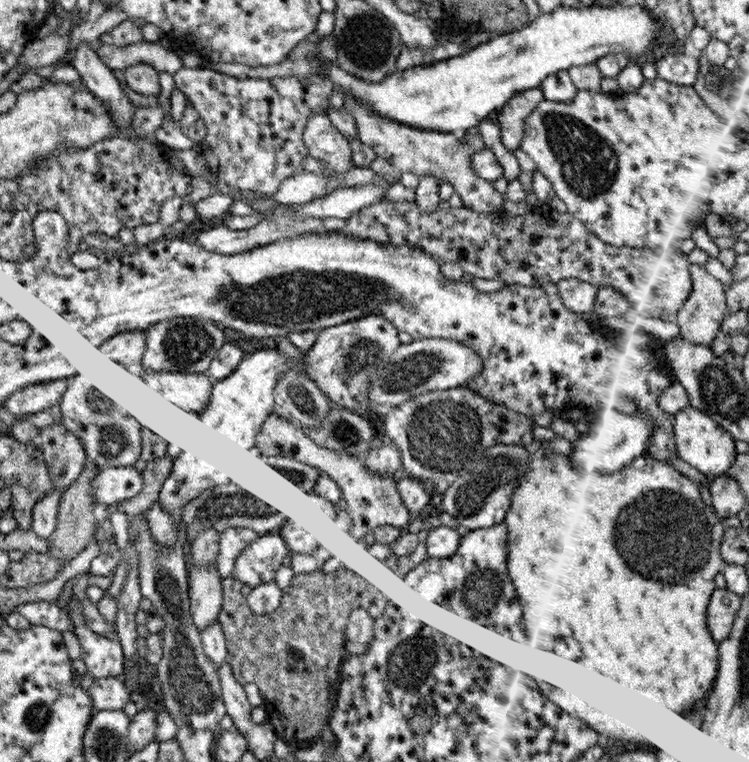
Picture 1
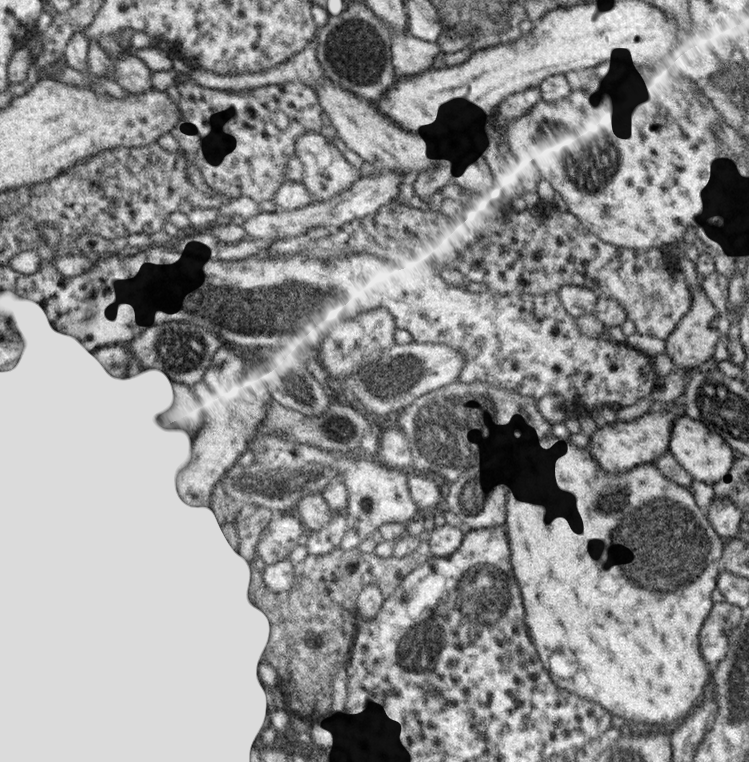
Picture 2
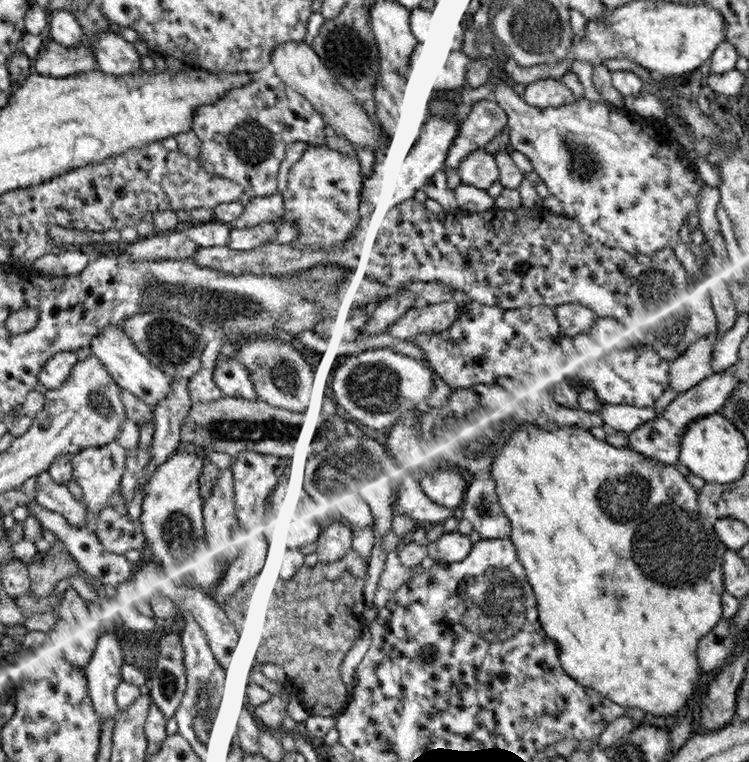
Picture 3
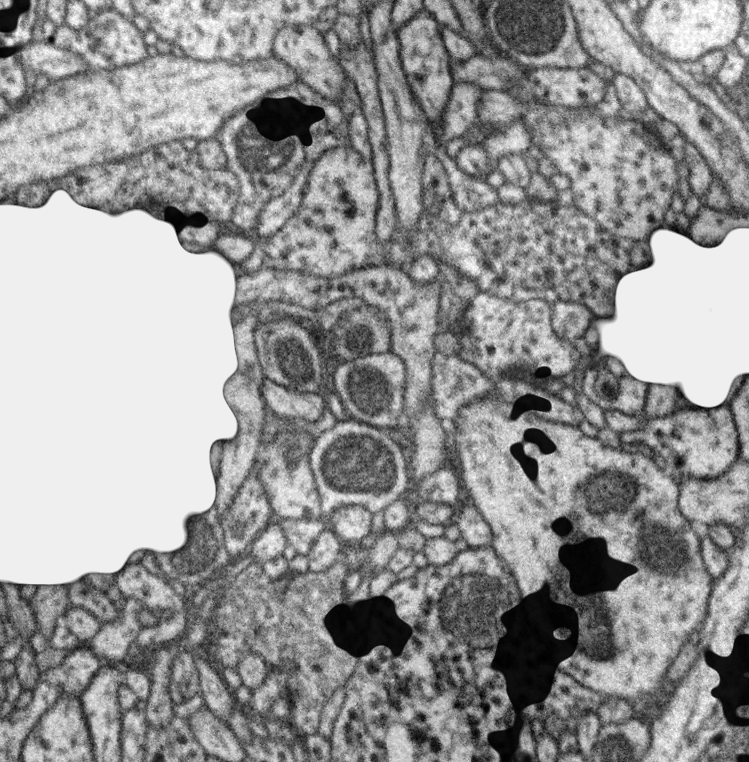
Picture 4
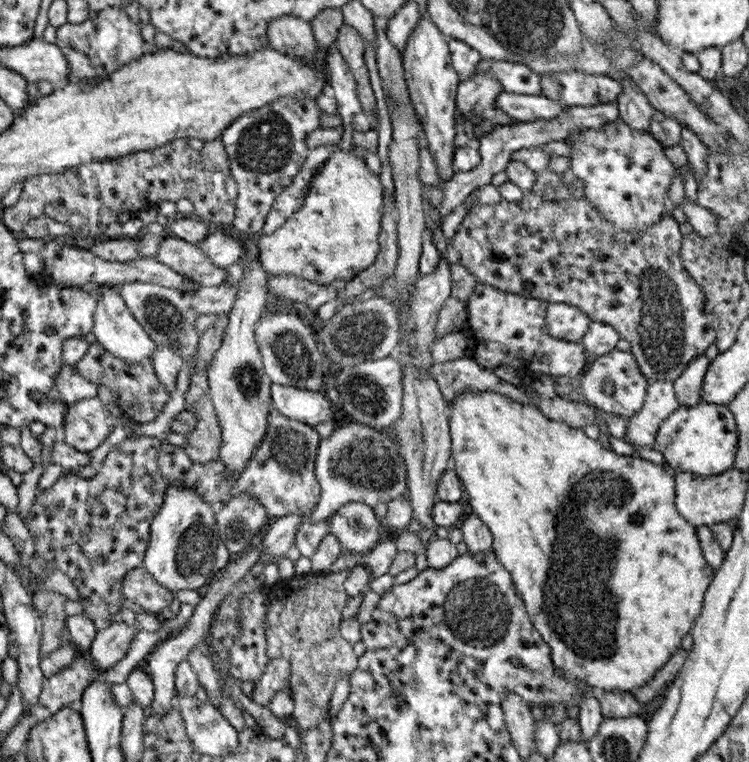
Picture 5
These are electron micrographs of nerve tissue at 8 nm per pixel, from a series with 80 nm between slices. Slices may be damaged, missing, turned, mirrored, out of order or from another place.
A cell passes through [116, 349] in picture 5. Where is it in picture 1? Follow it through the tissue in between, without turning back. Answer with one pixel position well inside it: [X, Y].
[192, 393]

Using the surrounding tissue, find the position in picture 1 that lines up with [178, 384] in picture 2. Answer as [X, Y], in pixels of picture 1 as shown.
[188, 374]

